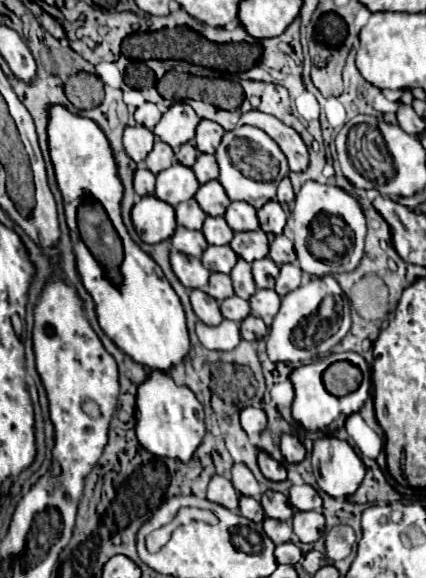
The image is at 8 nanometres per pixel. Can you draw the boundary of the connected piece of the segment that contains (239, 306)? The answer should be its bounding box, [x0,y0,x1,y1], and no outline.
[220,296,250,322]

